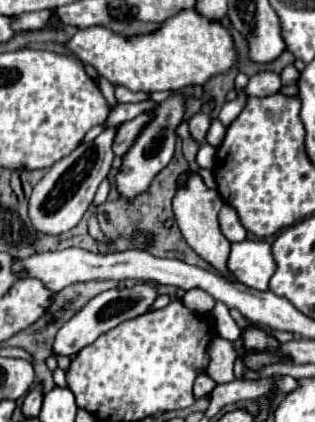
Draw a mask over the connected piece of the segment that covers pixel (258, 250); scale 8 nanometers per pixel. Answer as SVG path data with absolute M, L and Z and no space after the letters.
M245 238L231 244L227 270L235 280L257 290L267 290L275 268L269 242Z

